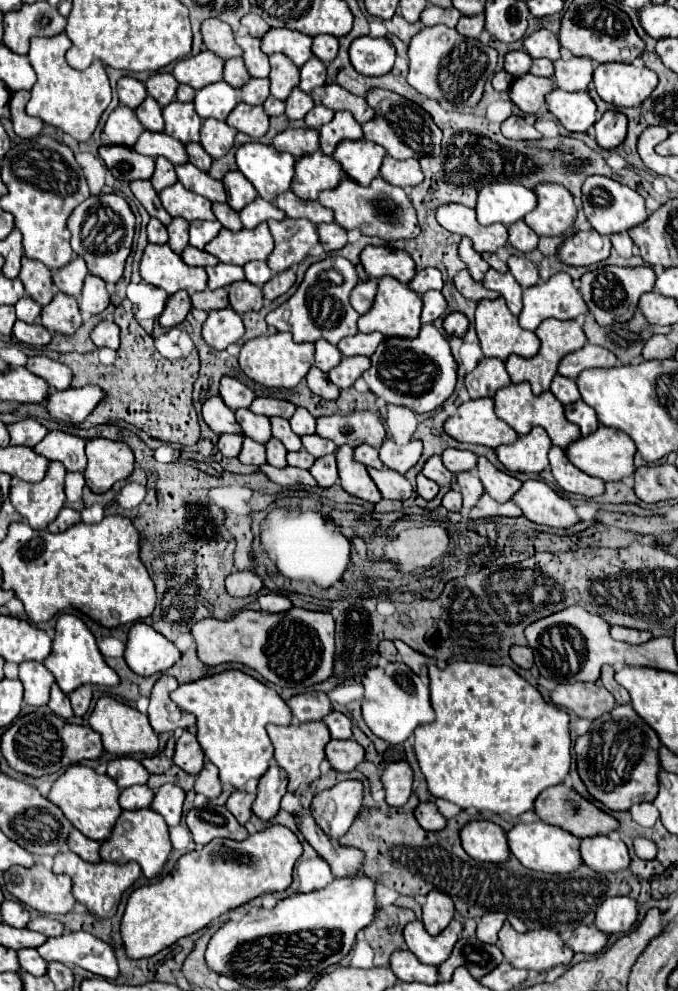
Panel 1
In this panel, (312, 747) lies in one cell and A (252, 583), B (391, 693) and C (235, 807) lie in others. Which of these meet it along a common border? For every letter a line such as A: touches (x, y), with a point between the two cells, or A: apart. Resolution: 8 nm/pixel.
A: apart
B: apart
C: apart

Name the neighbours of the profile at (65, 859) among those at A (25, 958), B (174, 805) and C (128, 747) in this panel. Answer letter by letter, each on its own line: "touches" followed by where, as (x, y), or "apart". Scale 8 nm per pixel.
A: apart
B: apart
C: apart

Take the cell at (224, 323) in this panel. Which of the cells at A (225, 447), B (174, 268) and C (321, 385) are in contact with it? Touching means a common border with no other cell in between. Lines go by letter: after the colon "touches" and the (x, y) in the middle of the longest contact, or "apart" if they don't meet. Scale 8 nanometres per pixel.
A: apart
B: apart
C: apart

